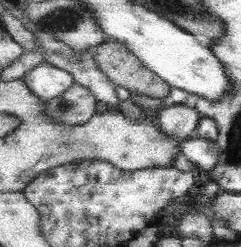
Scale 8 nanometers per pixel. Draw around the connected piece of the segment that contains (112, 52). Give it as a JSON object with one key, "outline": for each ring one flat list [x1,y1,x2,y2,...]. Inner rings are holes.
{"outline":[[107,40,94,48,94,54,98,67,117,86,151,98,163,99,170,96,172,86,149,70,139,57,135,57,122,43]]}

